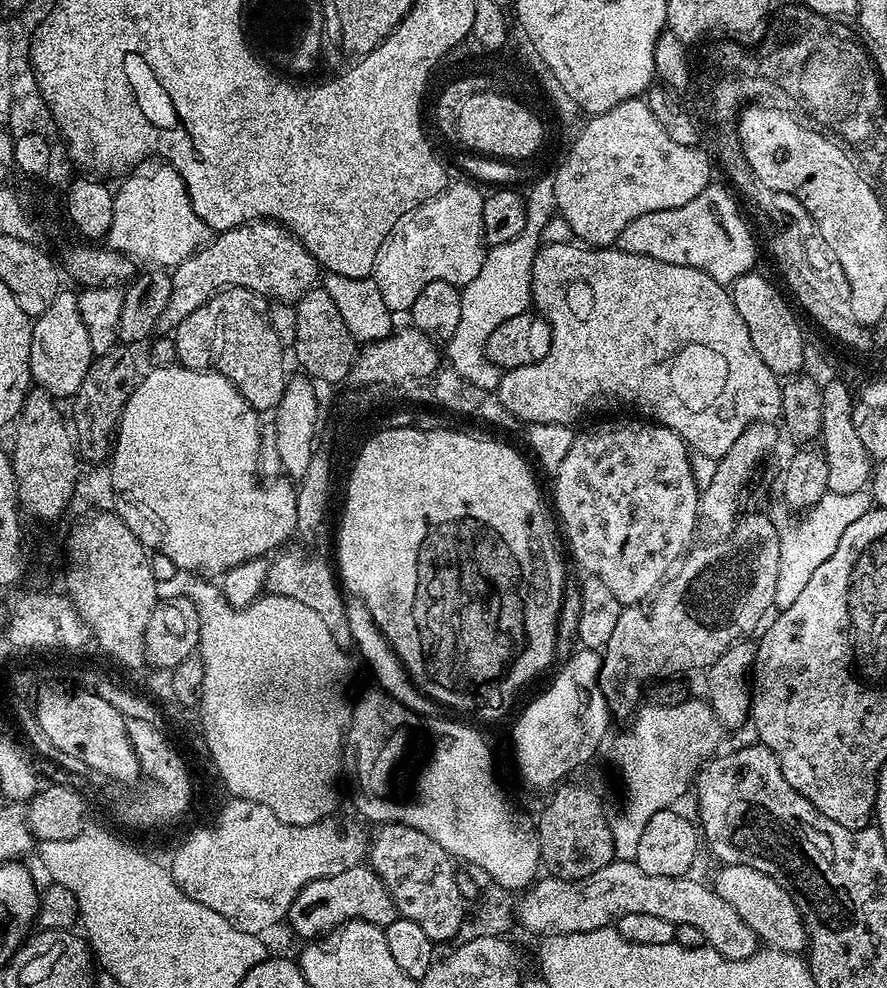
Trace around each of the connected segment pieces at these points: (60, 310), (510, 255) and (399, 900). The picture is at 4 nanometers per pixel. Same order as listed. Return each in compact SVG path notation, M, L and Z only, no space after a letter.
M61 290L48 309L35 317L32 325L30 370L35 387L49 392L53 398L71 398L76 395L78 386L82 386L82 378L86 378L86 370L92 365L93 359L90 338L78 314L76 292Z
M551 175L544 176L541 180L533 182L532 189L526 192L524 205L526 206L526 226L522 226L522 234L518 234L518 238L510 238L510 242L491 245L485 251L482 270L478 270L478 275L469 284L463 285L460 294L462 298L462 318L458 322L454 334L447 337L446 340L446 344L448 344L446 360L447 363L448 360L452 363L449 364L451 371L462 374L462 378L474 382L474 386L495 389L499 385L502 372L494 362L488 360L488 356L484 353L486 342L490 338L490 334L494 330L498 330L498 326L502 326L502 322L506 322L506 318L514 318L518 314L529 311L532 304L532 267L534 266L534 258L538 254L540 247L542 247L540 235L543 234L544 227L551 222L552 216L554 220L557 215L556 199L554 198L554 179Z
M381 824L375 830L377 832L373 831L370 836L366 860L372 871L375 872L376 879L388 891L388 897L394 902L397 913L403 919L418 922L418 926L422 926L423 932L434 942L455 941L460 924L466 915L466 903L459 896L455 881L458 868L454 863L454 857L446 850L442 850L442 846L438 846L438 842L434 842L434 838L426 838L426 834L422 834L422 830L414 830L405 824Z

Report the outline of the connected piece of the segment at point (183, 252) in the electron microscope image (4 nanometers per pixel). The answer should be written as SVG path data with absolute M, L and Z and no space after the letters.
M171 166L160 167L164 168L154 169L149 176L129 175L123 181L125 184L115 189L112 225L106 244L113 253L123 254L133 261L149 260L152 263L149 265L172 270L208 243L210 230L194 210L180 175Z

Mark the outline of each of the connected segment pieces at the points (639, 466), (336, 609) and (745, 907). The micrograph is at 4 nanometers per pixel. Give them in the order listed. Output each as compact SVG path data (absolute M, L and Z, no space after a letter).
M635 418L636 420L604 420L601 424L596 424L593 428L588 428L585 432L577 431L575 435L572 437L572 445L570 446L570 450L566 453L566 458L562 460L562 466L560 469L554 473L554 480L556 480L556 508L560 511L560 520L559 523L562 525L564 523L564 528L568 531L568 540L572 543L572 556L577 560L578 563L581 564L585 569L583 570L588 574L595 574L600 577L601 580L604 580L608 586L612 588L612 592L616 597L620 600L621 605L624 606L636 606L641 602L640 600L647 601L649 597L653 595L659 589L660 585L664 583L665 577L669 575L679 565L682 557L687 553L690 545L693 543L692 540L692 531L696 528L696 520L698 521L698 517L700 516L700 493L702 491L701 485L696 485L696 476L692 473L692 460L693 457L690 455L690 449L687 442L678 435L674 430L670 430L664 424L658 424L655 422L645 422L643 419Z
M288 546L283 549L284 556L275 557L275 559L277 558L276 564L275 560L269 563L264 579L265 589L274 596L289 596L306 602L310 606L310 610L314 610L314 614L318 614L318 618L322 618L322 622L326 622L326 630L330 630L334 642L338 642L340 648L351 649L353 640L347 621L346 596L338 583L338 576L333 565L331 568L322 557L307 556L302 549L292 547Z
M728 862L723 867L720 877L714 881L716 893L738 910L738 918L754 930L757 941L783 952L803 953L810 944L810 928L804 925L804 916L796 905L797 897L777 877L762 874L750 866Z

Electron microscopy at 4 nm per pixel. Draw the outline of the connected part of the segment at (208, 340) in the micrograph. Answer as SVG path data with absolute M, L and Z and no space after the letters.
M224 288L210 297L194 314L190 314L174 329L177 361L185 368L198 368L217 372L226 377L257 413L275 409L284 393L286 375L284 376L284 348L280 345L280 336L268 317L269 301L256 292L245 288Z

